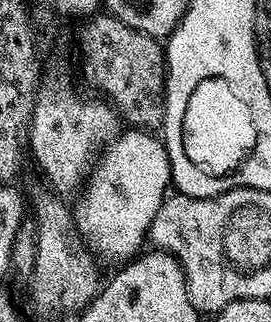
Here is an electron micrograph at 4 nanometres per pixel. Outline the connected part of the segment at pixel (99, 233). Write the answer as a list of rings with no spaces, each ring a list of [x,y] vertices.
[[[144,129],[124,130],[128,131],[122,132],[117,139],[115,136],[105,146],[86,180],[86,186],[79,196],[81,199],[77,201],[76,207],[74,203],[76,228],[84,236],[87,246],[101,256],[104,254],[108,259],[120,259],[119,261],[131,260],[145,246],[143,243],[149,238],[154,217],[164,204],[172,183],[172,166],[163,142],[157,136],[156,139],[152,136],[155,134]]]

